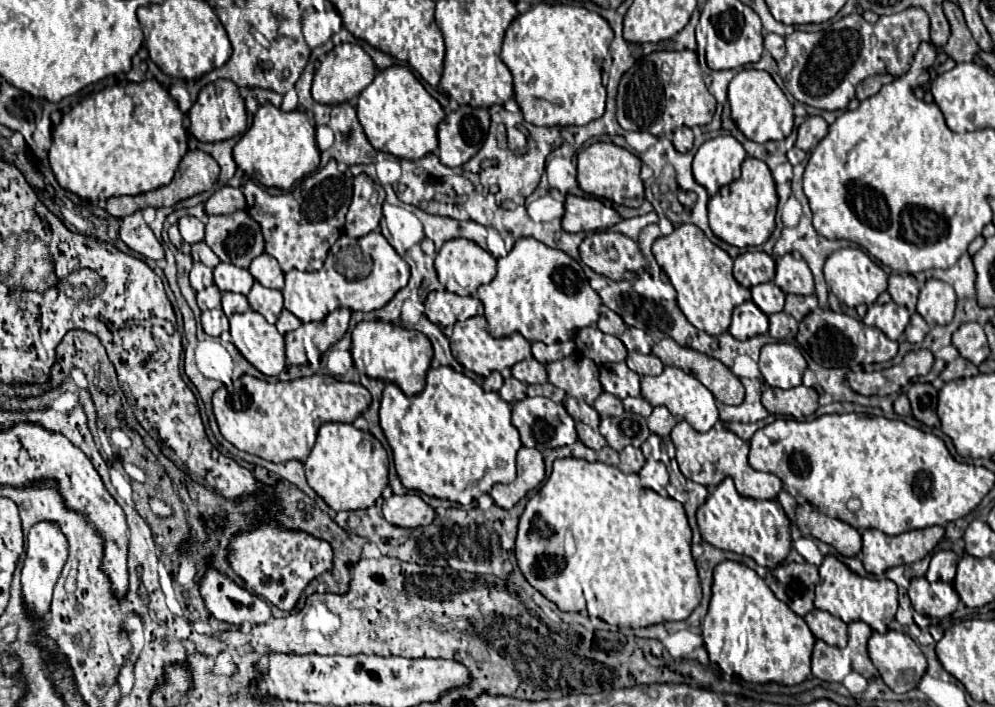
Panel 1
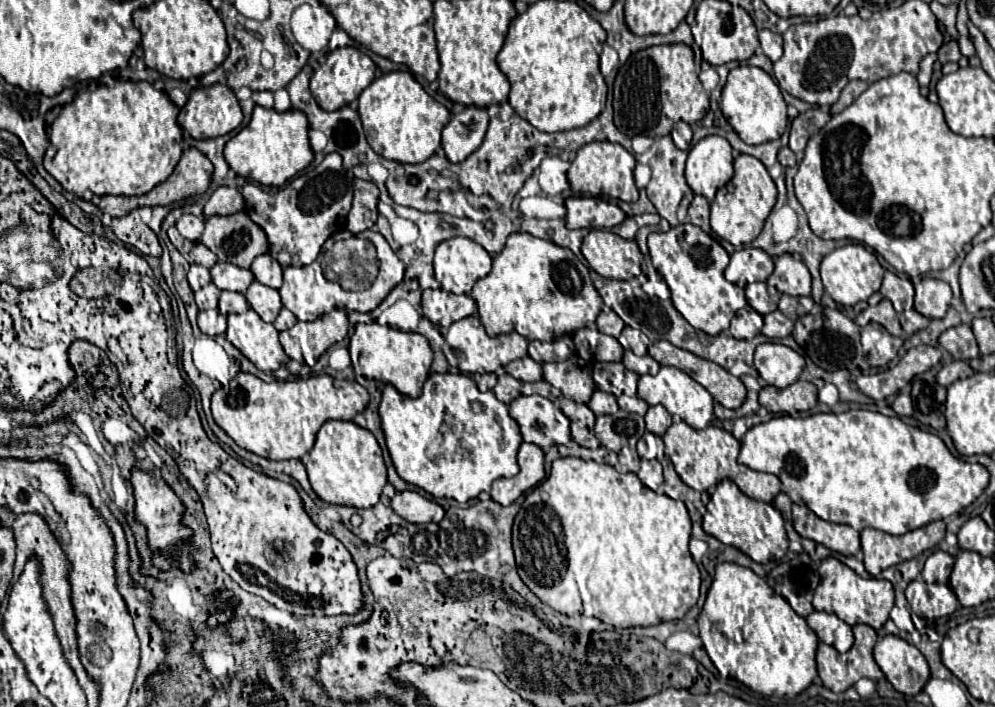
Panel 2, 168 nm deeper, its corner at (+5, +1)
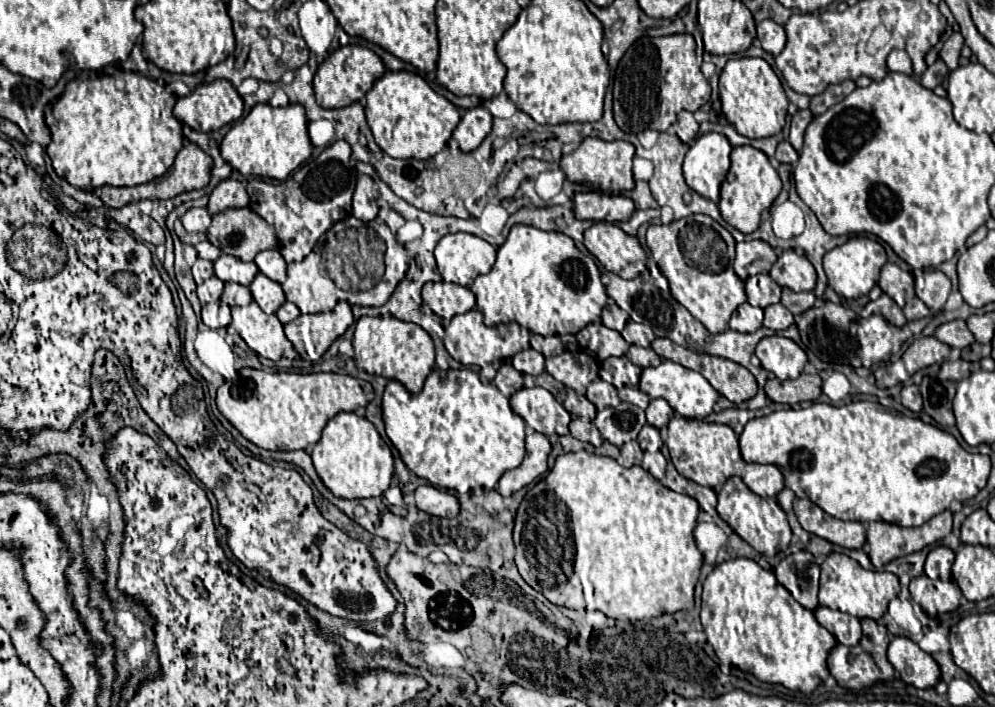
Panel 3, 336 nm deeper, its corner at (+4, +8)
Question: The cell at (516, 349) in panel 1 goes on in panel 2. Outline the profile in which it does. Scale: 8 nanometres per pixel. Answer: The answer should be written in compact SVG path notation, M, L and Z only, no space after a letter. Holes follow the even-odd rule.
M468 316L468 318L462 318L450 326L442 350L444 350L448 364L456 366L460 372L464 372L464 374L486 374L486 372L494 372L500 366L506 366L512 360L524 358L528 354L526 348L528 348L528 342L518 332L510 332L510 334L490 338L484 332L484 326L480 324L480 320L476 316Z

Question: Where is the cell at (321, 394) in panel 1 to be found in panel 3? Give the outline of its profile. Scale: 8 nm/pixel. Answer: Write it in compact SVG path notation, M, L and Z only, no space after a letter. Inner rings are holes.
M241 369L237 381L217 389L217 409L251 443L269 451L307 449L321 437L327 421L341 411L355 411L373 399L367 381L339 373L267 373Z

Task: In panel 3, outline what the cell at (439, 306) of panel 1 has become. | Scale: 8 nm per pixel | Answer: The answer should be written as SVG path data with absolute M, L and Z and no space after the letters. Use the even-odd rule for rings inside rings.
M429 281L423 285L423 303L443 321L449 321L459 313L471 311L475 307L475 295L467 287L455 283Z

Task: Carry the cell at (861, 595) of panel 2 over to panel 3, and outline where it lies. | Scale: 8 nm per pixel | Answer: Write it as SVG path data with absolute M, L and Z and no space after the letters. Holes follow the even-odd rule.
M831 553L821 563L821 583L819 583L819 605L829 609L839 609L853 617L881 619L887 611L887 603L899 593L899 579L893 573L867 571L857 561L843 553Z

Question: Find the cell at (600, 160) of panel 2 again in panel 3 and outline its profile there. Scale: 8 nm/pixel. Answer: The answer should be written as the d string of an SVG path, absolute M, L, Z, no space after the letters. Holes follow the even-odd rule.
M585 137L573 153L561 159L561 169L571 183L591 183L597 191L619 193L635 187L635 179L631 173L633 155L635 147L629 141L603 141L599 137Z

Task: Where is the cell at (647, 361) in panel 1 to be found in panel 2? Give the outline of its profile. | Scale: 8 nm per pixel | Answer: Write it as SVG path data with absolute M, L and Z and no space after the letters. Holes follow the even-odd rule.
M630 350L624 352L622 364L624 364L628 370L636 372L636 374L656 374L658 368L660 368L660 364L658 364L650 354L646 354L646 356L636 356L636 354L630 352Z

